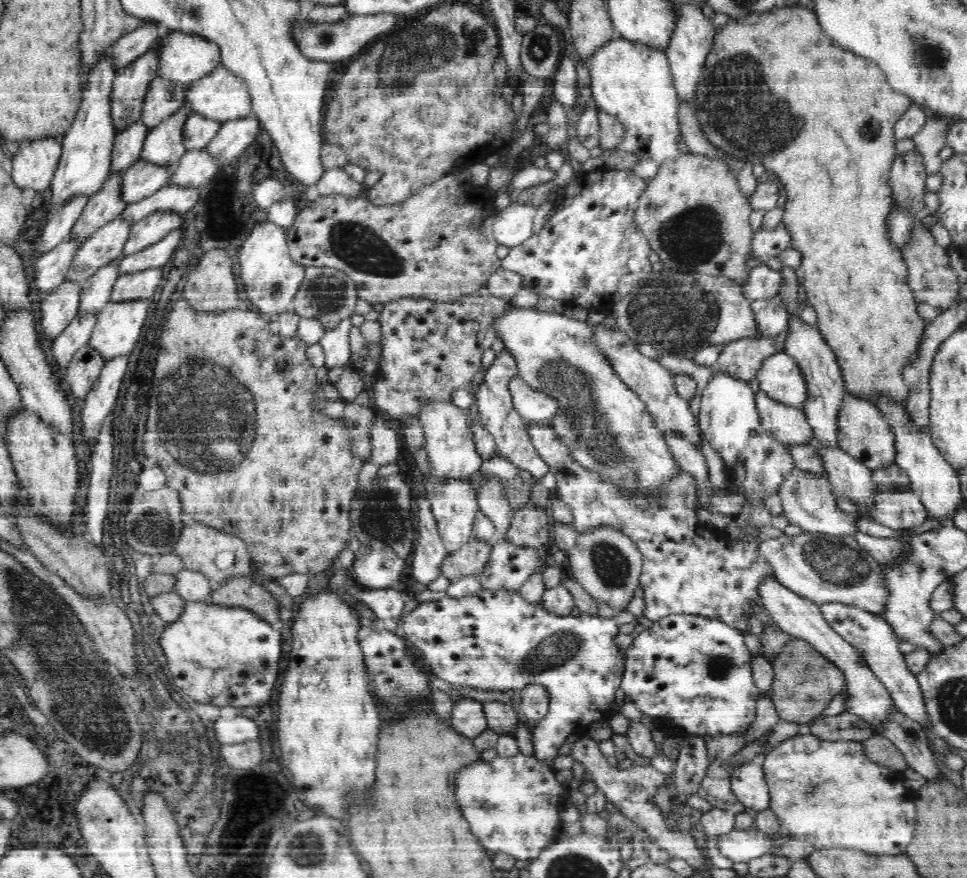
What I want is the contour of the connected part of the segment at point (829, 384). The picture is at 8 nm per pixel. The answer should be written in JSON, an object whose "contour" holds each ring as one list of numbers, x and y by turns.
{"contour":[[799,317,789,318,785,335,785,351,796,360,801,374,804,375,805,386,808,388,808,400,805,400,803,408,808,424,812,427,816,439,819,439,822,445,838,448,837,409,840,408,840,402,844,400,847,392,836,355,822,338,817,327,806,324]]}

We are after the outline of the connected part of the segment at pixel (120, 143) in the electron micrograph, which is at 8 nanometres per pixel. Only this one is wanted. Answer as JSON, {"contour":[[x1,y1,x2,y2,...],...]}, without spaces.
{"contour":[[138,120,116,133,111,150,111,173,124,172,140,160,140,151,143,150,144,139,149,132,150,128]]}

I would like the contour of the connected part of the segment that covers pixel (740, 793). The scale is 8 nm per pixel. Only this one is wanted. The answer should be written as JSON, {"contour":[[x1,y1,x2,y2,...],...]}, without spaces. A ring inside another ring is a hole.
{"contour":[[756,755,748,764,733,769,730,776,736,799,747,809,762,811,770,807,769,787,763,773,765,755]]}

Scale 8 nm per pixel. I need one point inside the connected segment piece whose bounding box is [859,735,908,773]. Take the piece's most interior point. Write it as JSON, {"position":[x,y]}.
{"position":[878,749]}

